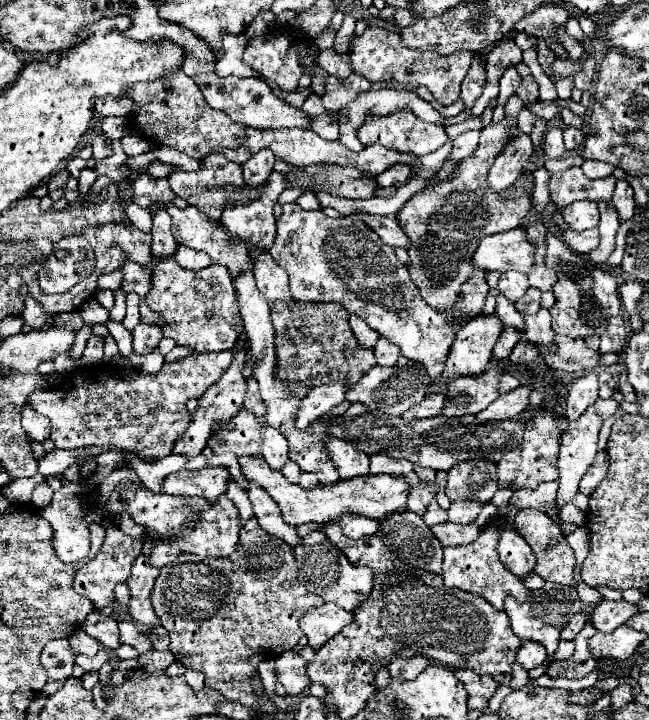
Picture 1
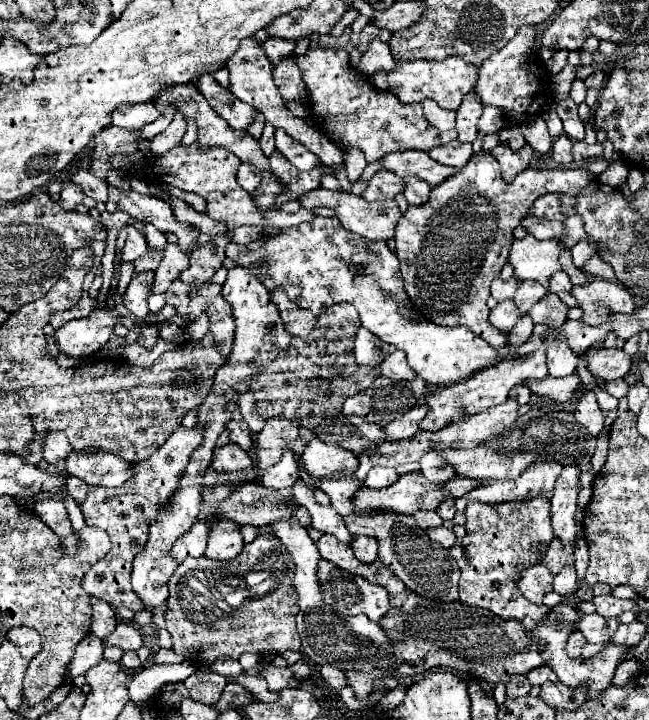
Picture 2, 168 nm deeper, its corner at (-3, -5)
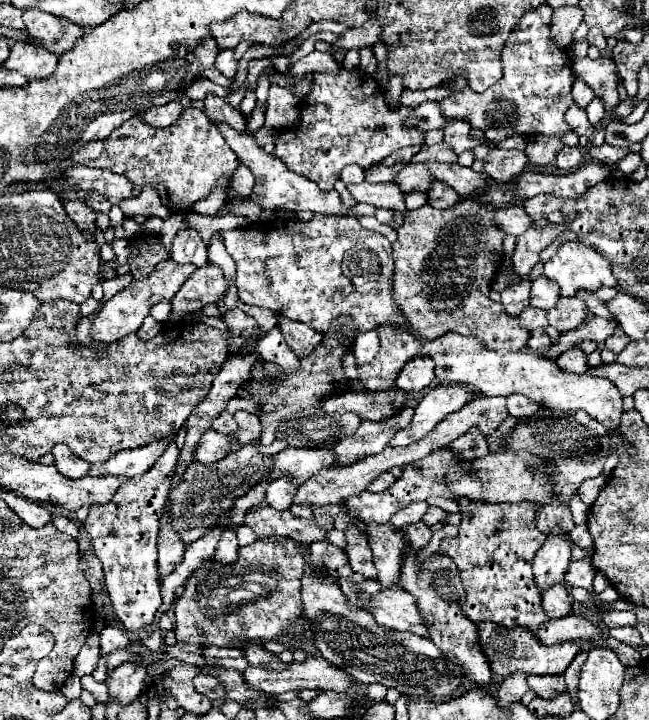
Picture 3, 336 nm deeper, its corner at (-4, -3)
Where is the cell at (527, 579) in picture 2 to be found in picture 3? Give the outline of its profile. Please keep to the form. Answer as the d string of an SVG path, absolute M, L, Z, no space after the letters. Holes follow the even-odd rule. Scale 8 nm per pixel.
M564 585L560 587L550 587L548 595L542 595L542 607L550 619L560 619L568 617L574 613L572 597L568 597L568 591Z

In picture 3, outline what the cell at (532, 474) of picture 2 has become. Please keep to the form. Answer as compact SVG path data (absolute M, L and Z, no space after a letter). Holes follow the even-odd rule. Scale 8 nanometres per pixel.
M558 497L552 499L552 503L542 506L542 509L537 511L536 525L540 529L540 533L544 535L552 535L556 531L556 527L568 535L575 526L570 507L562 505L558 501Z

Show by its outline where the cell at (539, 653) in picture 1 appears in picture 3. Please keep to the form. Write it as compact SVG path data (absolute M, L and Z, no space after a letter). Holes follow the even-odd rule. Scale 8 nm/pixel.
M532 675L532 677L528 677L528 685L542 699L554 699L566 691L566 683L564 683L562 675L560 677L558 675L556 677L554 675L544 675L544 677Z

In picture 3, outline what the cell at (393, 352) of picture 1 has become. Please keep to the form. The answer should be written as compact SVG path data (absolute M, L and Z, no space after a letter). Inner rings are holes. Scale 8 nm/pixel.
M420 357L404 365L396 379L396 387L410 393L430 387L432 381L434 381L434 361L430 357Z

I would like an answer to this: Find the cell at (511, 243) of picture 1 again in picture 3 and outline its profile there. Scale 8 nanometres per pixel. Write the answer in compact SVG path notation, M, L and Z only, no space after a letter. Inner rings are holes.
M580 241L562 243L558 253L550 261L544 263L544 275L560 285L562 297L574 297L580 289L596 291L600 287L616 287L618 285L614 275L612 275L610 263L596 249L592 249Z

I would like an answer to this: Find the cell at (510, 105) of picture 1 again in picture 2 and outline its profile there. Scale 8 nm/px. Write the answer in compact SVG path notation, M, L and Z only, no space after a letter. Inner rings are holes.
M505 143L497 145L491 149L491 153L495 155L495 159L501 165L501 175L507 183L513 183L513 179L529 167L529 161L533 159L533 147L529 143L525 143L519 151L509 149Z

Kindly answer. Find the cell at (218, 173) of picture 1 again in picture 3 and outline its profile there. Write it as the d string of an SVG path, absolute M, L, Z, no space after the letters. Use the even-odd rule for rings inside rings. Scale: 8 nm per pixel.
M186 107L182 117L168 129L152 127L142 117L132 117L114 129L110 137L90 141L80 147L72 155L72 161L128 177L134 185L134 197L138 197L144 187L150 185L158 193L164 207L182 209L186 213L192 211L196 201L210 195L222 175L232 175L238 167L238 157L228 147L226 139L212 123L208 123L208 117L194 107Z

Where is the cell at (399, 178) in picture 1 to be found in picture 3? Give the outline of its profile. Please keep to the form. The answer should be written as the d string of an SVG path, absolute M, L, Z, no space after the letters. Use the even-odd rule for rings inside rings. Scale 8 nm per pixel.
M444 181L432 183L432 191L428 191L428 197L430 197L430 205L434 209L450 209L460 199L460 195L450 185L446 185Z

